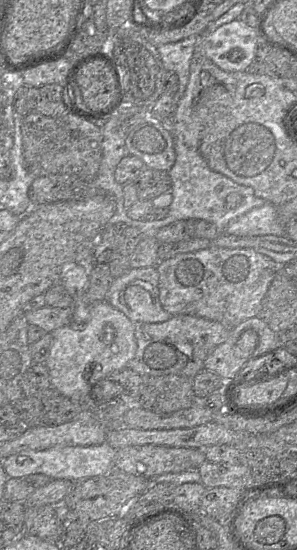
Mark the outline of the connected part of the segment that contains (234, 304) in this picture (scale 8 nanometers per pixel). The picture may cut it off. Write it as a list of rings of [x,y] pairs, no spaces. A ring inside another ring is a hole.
[[[209,247],[190,253],[178,254],[160,261],[156,268],[159,275],[159,299],[163,308],[171,315],[194,315],[216,321],[227,328],[234,328],[244,320],[259,315],[264,298],[278,265],[270,257],[252,248]]]

